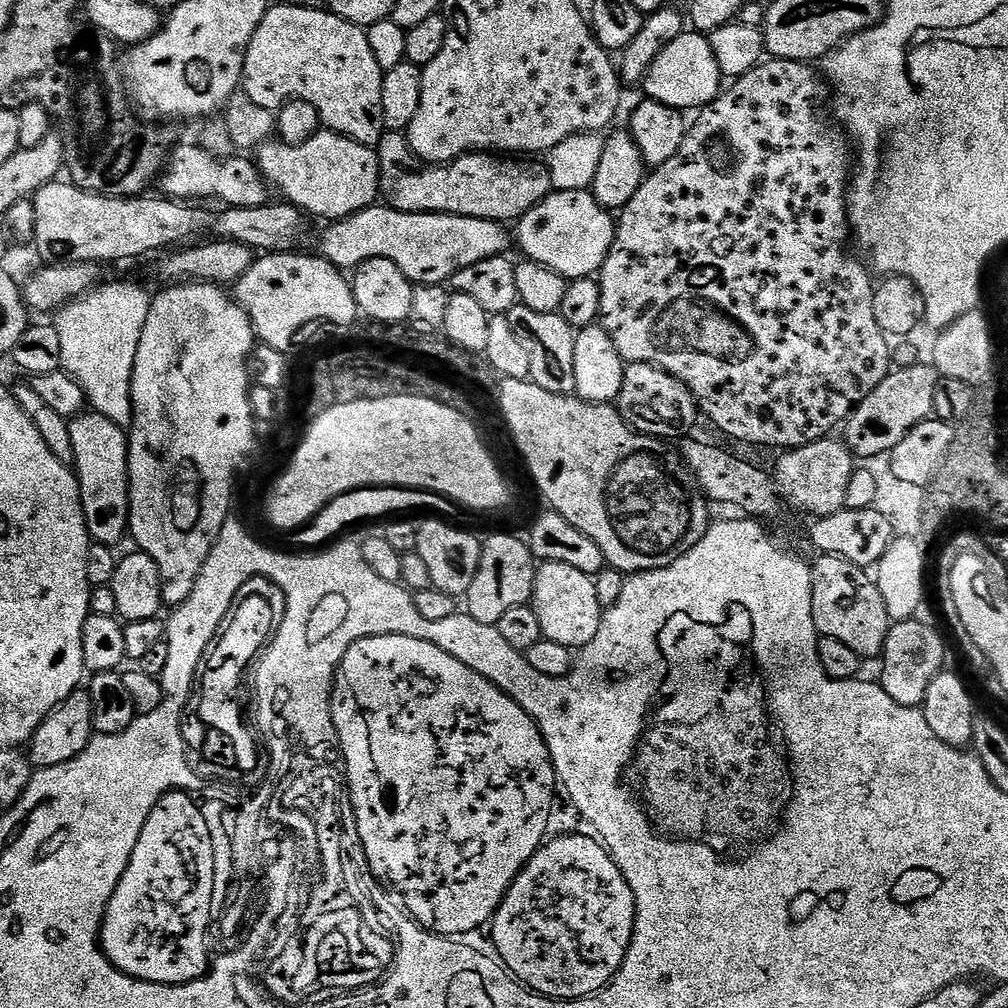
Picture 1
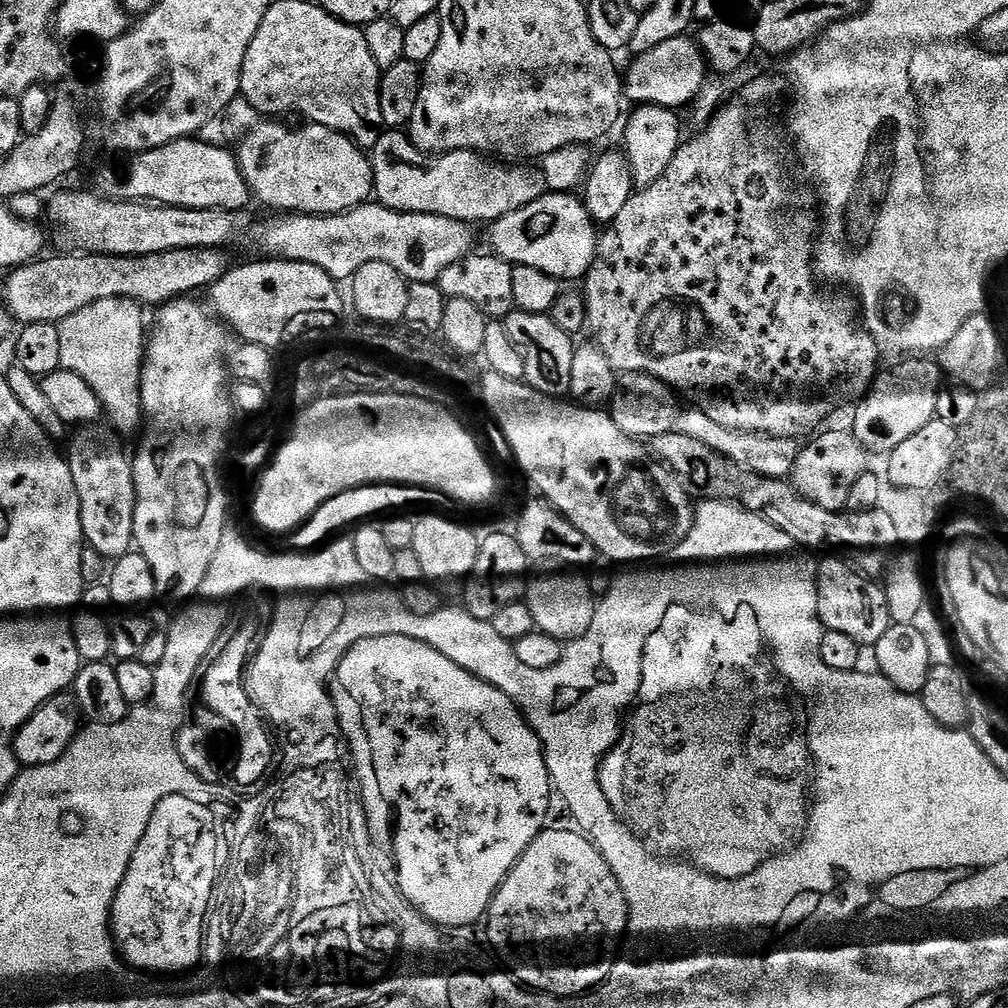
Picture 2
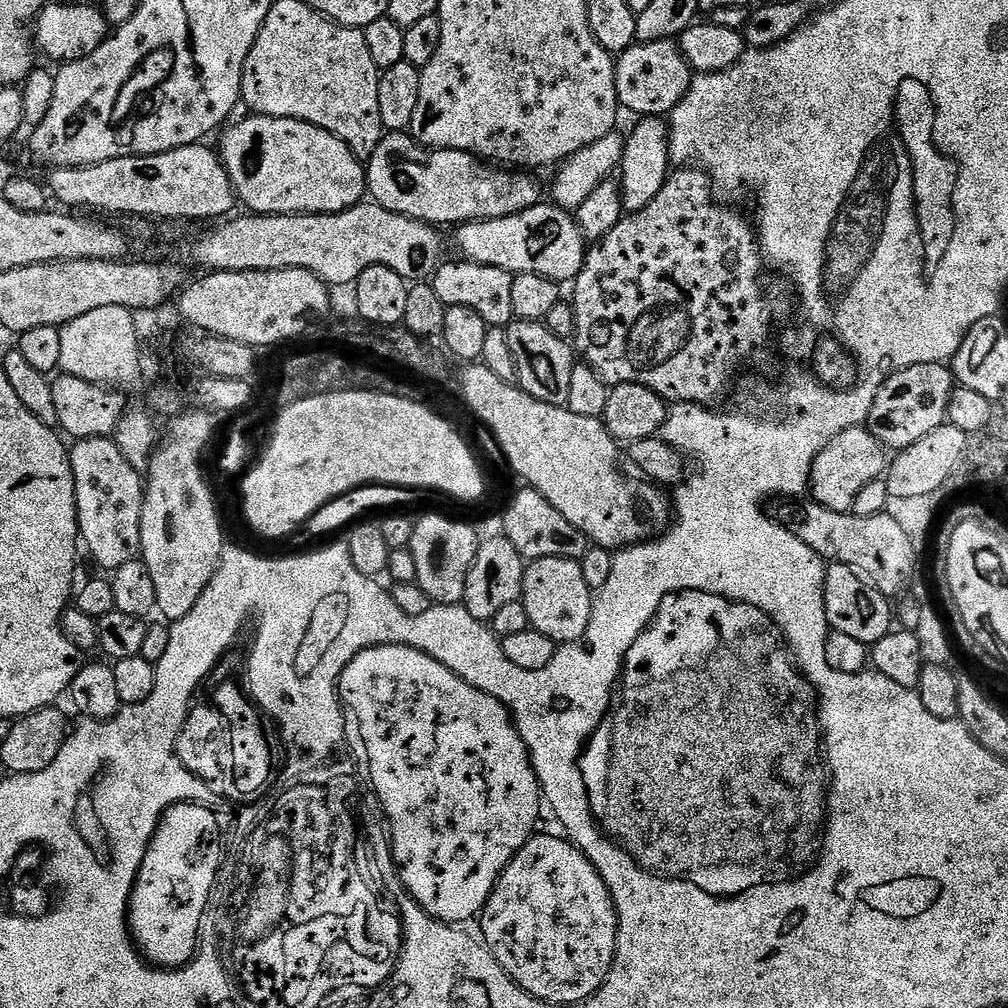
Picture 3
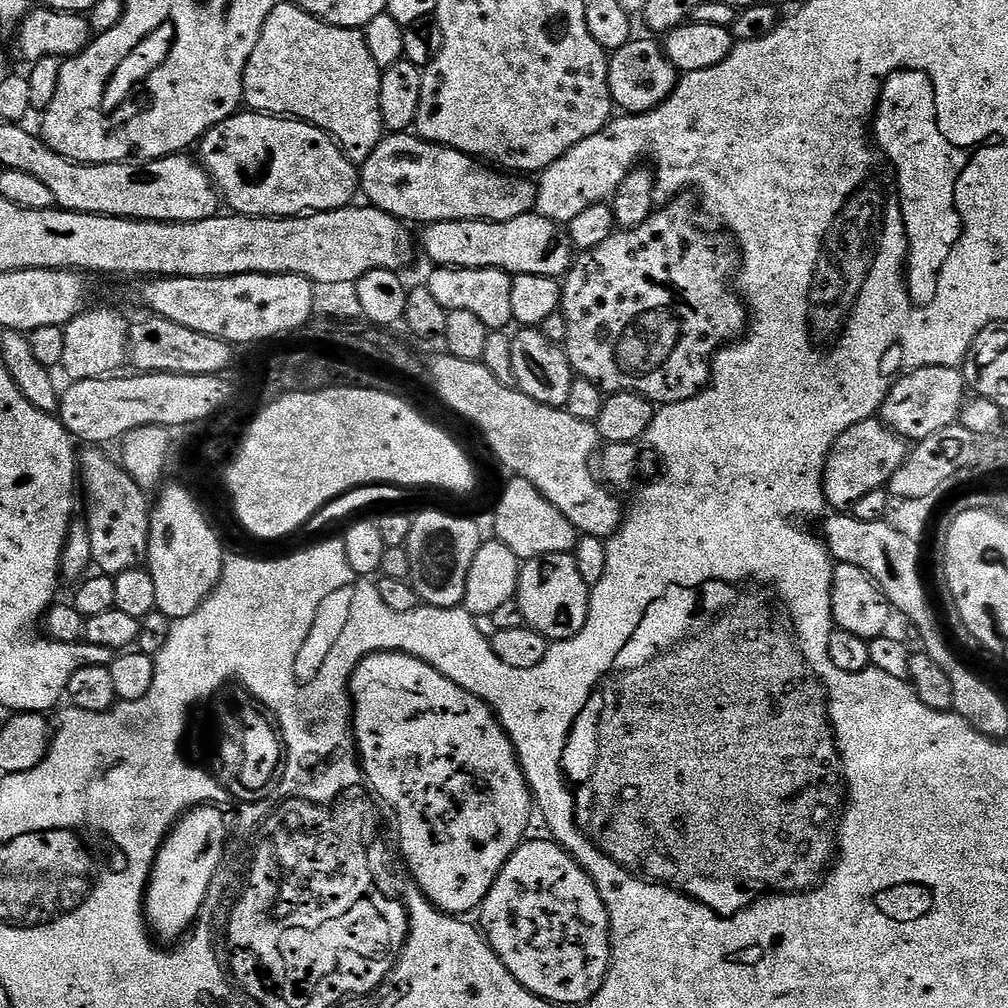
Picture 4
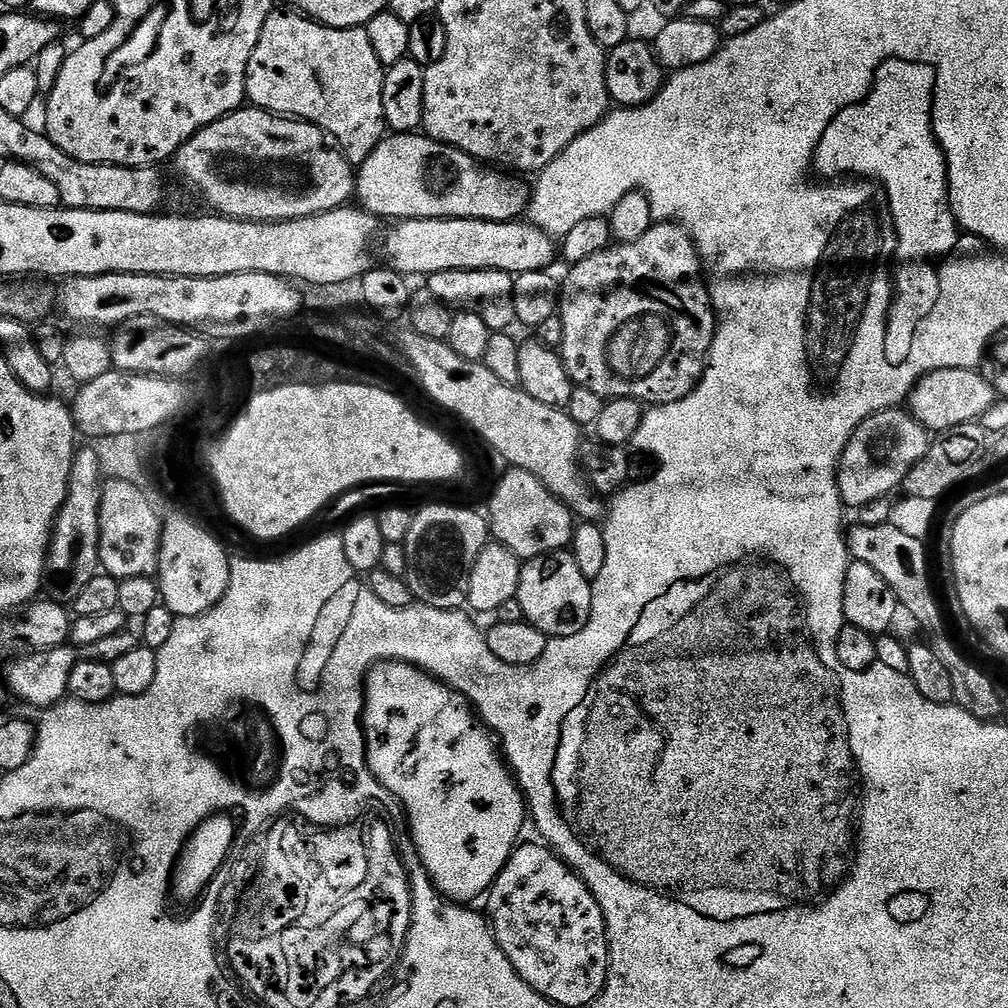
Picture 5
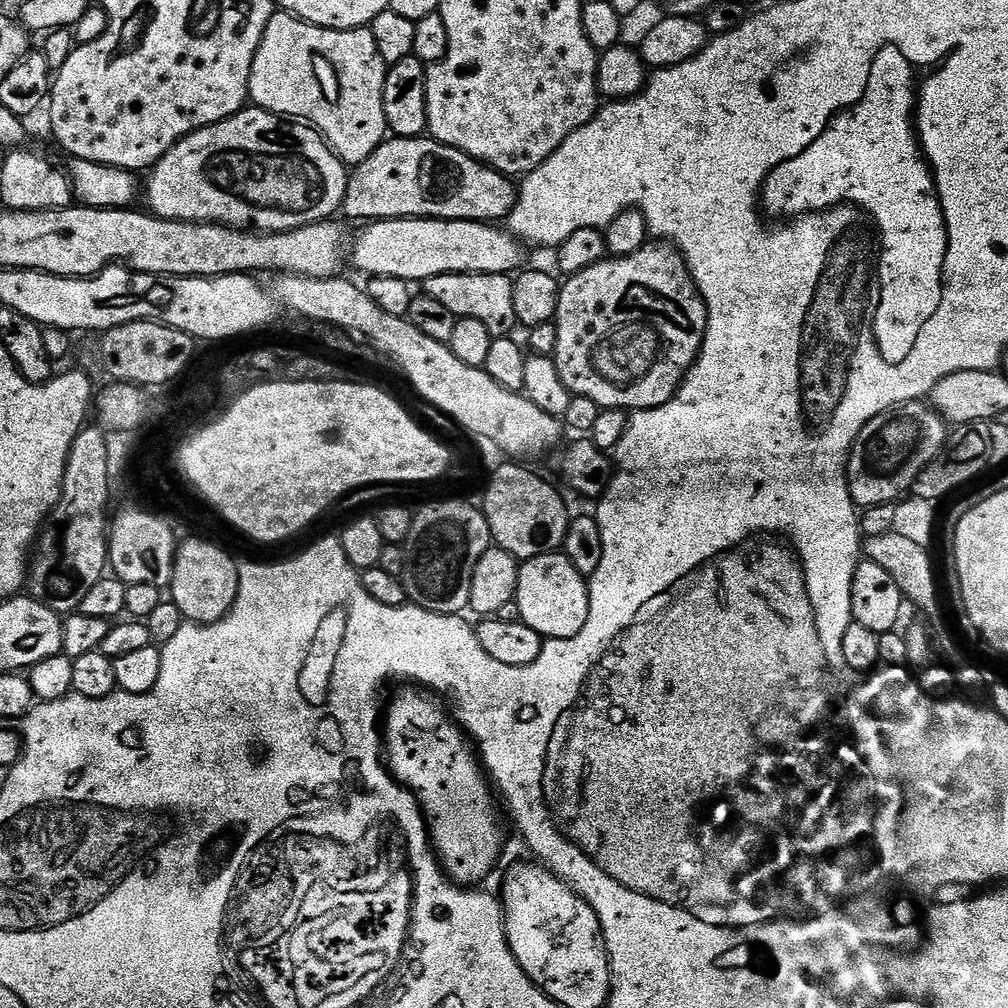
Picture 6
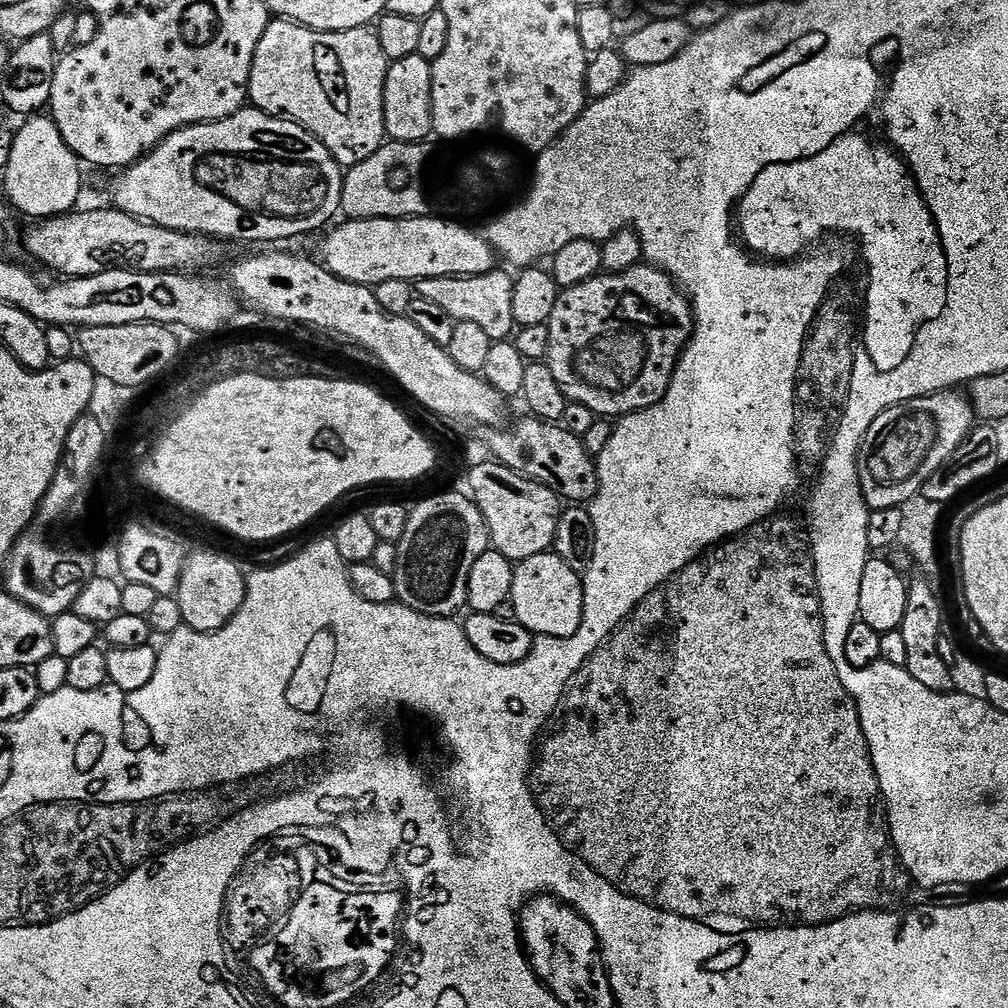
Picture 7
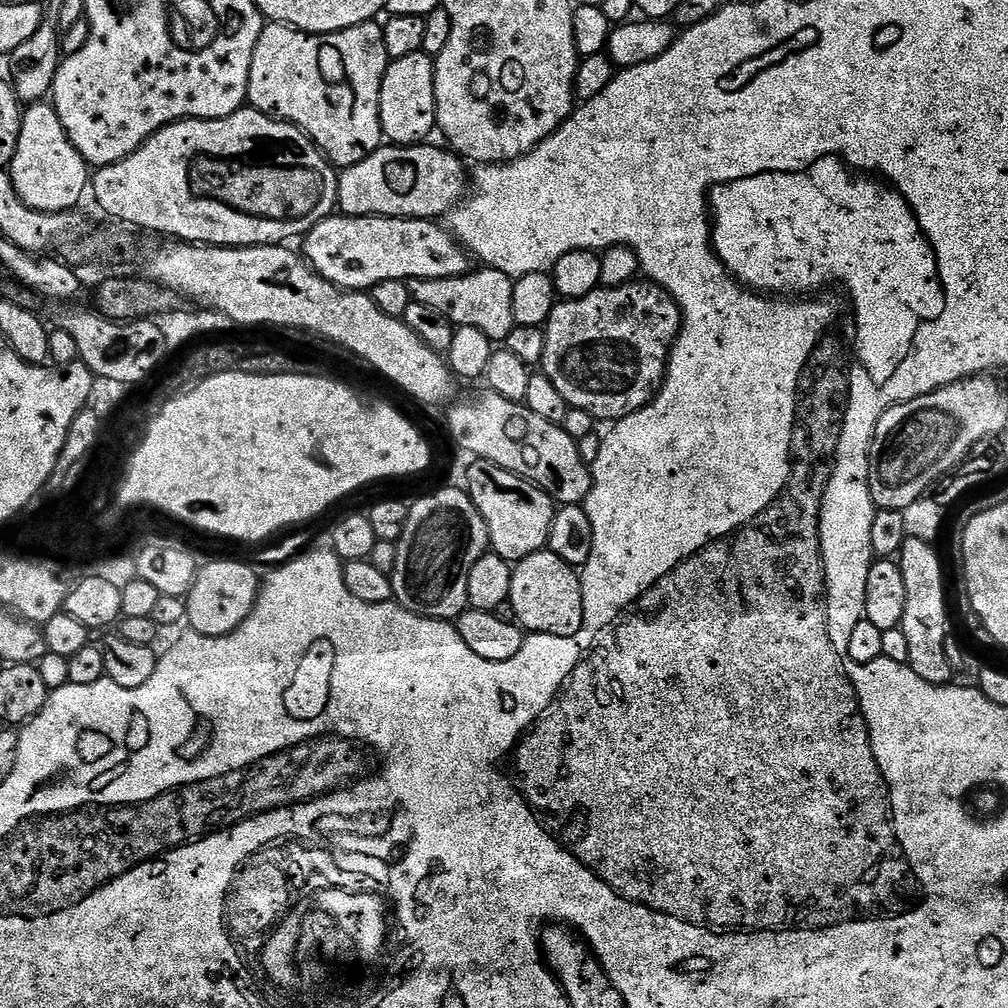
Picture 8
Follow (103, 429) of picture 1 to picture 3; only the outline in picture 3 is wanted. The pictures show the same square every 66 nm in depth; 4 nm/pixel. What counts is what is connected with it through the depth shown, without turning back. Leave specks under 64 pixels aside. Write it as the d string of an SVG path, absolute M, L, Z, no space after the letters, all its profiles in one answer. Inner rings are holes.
M95 436L94 438L86 438L85 440L77 440L71 445L70 455L72 458L72 473L74 474L74 482L76 483L76 509L78 510L78 522L80 523L80 540L88 547L88 552L92 555L92 560L100 568L108 568L107 570L115 570L126 566L126 562L137 559L140 556L140 543L142 542L142 506L144 505L144 485L141 473L134 470L134 466L130 466L130 462L126 462L126 458L122 458L122 450L118 450L115 439L106 436Z

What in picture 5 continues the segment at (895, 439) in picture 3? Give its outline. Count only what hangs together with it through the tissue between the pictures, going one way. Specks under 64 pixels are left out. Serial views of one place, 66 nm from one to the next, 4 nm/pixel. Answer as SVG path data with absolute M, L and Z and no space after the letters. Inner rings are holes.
M970 368L934 370L926 374L912 387L912 393L906 401L907 411L932 434L948 434L963 424L979 421L998 399L998 393L992 387L989 377L984 374L979 376L980 374Z

